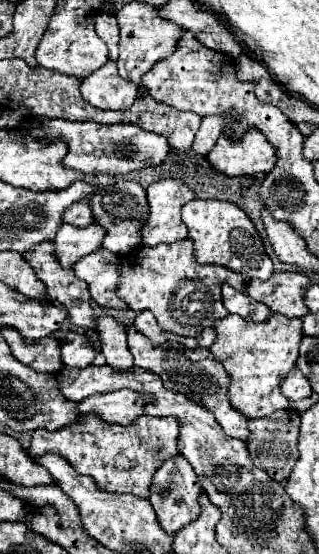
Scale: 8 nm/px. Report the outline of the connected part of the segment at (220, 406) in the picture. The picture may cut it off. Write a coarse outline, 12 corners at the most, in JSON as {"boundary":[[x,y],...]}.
{"boundary":[[128,325],[136,367],[202,403],[228,437],[248,419],[226,399],[228,375],[210,349],[152,345]]}

